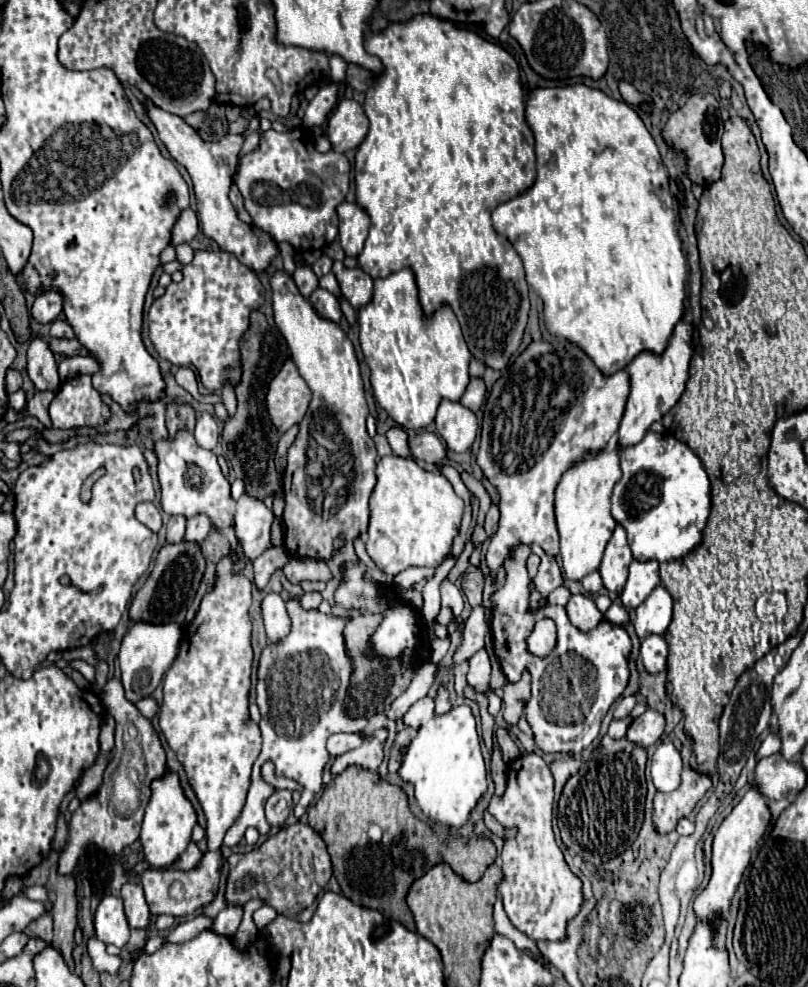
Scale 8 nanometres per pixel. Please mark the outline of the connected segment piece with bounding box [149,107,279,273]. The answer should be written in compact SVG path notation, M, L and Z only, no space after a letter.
M151 107L149 117L153 119L153 123L159 131L159 139L165 143L171 157L179 165L185 165L185 169L191 175L195 197L197 197L197 217L199 217L203 233L209 239L217 241L217 245L223 251L233 253L251 271L255 271L255 273L265 271L273 263L273 259L279 255L279 247L269 233L257 229L255 225L243 223L237 217L235 207L229 199L229 189L231 189L233 175L237 171L237 165L239 165L239 151L243 147L245 137L243 135L225 135L217 143L207 143L199 137L199 133L193 127L189 127L177 115L171 115L159 107Z

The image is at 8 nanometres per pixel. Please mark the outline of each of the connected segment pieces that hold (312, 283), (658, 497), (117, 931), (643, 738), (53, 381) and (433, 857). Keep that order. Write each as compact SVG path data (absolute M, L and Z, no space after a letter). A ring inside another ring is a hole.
M299 255L299 261L297 261L297 271L295 271L293 279L295 279L295 285L297 285L297 289L299 289L299 293L303 297L309 297L317 289L317 285L319 285L313 269L311 267L305 267L301 263L301 255Z
M647 431L645 437L631 447L625 447L623 451L623 477L613 489L613 517L617 523L621 523L627 531L627 541L633 551L633 557L639 561L671 561L687 555L701 543L701 531L709 517L711 507L711 493L709 493L709 477L697 459L697 455L681 441L677 441L673 435L653 433Z
M105 895L95 911L95 937L103 943L123 947L129 939L129 923L121 897Z
M647 709L643 715L633 719L627 731L627 739L647 749L655 741L659 741L663 729L665 729L665 717L655 709Z
M35 337L27 351L27 371L35 385L35 389L51 389L55 391L59 387L59 375L57 375L57 363L53 357L53 351L49 349L47 339Z
M347 767L341 775L337 775L325 787L317 807L321 807L321 801L325 801L327 807L321 837L329 847L333 875L337 877L343 895L357 905L389 911L385 915L401 921L409 931L415 929L413 917L407 913L405 905L411 881L421 877L439 861L449 863L455 873L463 875L465 881L479 881L485 867L493 863L497 855L493 841L487 837L437 837L427 821L421 821L411 813L407 793L403 789L389 785L383 779L375 783L375 773L359 767ZM371 823L377 823L383 829L383 839L379 843L367 841L367 829Z

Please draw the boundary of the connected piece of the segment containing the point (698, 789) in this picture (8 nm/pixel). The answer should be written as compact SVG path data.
M693 769L683 771L681 785L671 793L657 793L653 799L653 823L657 831L669 833L675 829L681 817L687 817L697 801L711 787L711 779Z

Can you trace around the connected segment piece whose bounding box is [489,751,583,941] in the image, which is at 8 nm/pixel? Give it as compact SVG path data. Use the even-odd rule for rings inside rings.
M533 751L519 755L509 763L509 779L505 793L493 795L489 813L505 827L517 829L517 835L503 841L501 871L503 879L497 883L497 891L503 899L503 909L511 923L529 935L533 941L559 941L565 937L567 921L577 915L583 895L581 881L569 871L559 851L551 819L553 819L553 777L543 761Z

